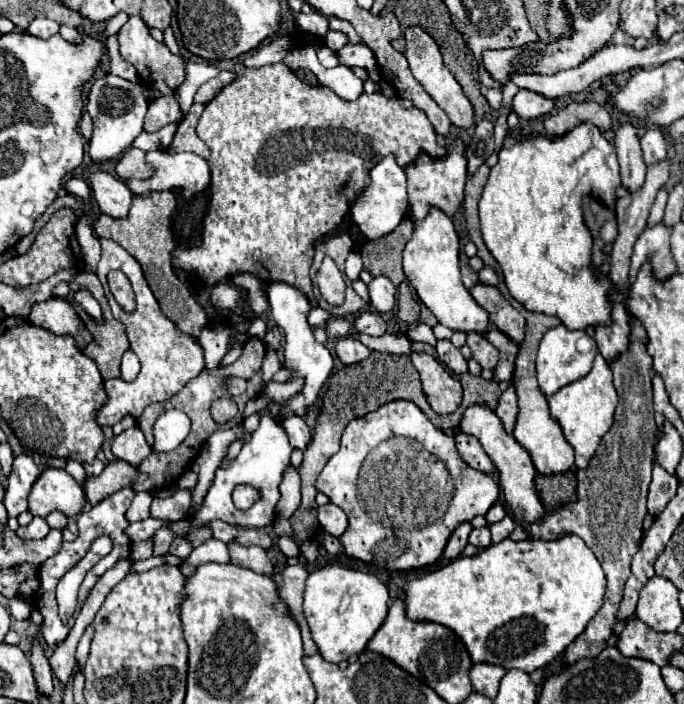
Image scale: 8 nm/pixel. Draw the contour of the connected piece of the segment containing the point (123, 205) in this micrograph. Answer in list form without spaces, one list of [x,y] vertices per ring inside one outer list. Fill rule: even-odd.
[[[103,171],[93,173],[89,181],[91,181],[91,189],[101,213],[109,217],[119,217],[119,219],[127,217],[133,203],[133,193],[125,187],[123,181]]]

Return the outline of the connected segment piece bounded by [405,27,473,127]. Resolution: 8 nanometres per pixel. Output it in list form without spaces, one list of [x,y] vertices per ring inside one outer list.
[[[409,27],[405,31],[405,41],[407,41],[405,57],[409,61],[409,67],[411,67],[411,73],[415,75],[415,79],[427,89],[427,93],[437,101],[437,105],[447,113],[447,117],[451,119],[453,125],[457,125],[457,127],[469,127],[473,123],[473,105],[465,97],[465,93],[463,93],[461,85],[457,83],[457,79],[445,67],[441,51],[439,51],[435,39],[429,33],[425,33],[421,27]]]

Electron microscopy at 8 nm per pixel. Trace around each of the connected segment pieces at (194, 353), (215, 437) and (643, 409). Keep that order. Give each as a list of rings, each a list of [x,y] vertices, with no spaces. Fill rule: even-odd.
[[[101,239],[101,259],[99,259],[99,265],[97,265],[95,273],[97,273],[99,281],[103,283],[105,297],[107,297],[107,301],[111,305],[113,317],[125,325],[131,349],[141,361],[141,371],[139,371],[139,375],[137,375],[137,379],[133,383],[123,383],[120,377],[104,382],[107,401],[99,407],[99,411],[95,415],[95,421],[101,427],[111,427],[111,425],[119,423],[127,415],[131,415],[135,421],[139,421],[145,407],[149,407],[153,403],[159,403],[159,401],[171,399],[193,377],[199,375],[199,371],[203,369],[205,363],[203,363],[201,345],[195,339],[179,333],[175,329],[175,325],[171,325],[171,321],[167,321],[167,317],[163,317],[163,313],[159,309],[159,303],[155,301],[155,297],[153,297],[153,293],[151,293],[151,289],[149,289],[149,285],[147,285],[147,281],[143,277],[141,265],[119,243],[115,243],[111,239]],[[113,269],[119,269],[129,277],[129,281],[133,285],[133,291],[135,291],[135,299],[137,299],[135,313],[125,313],[117,305],[117,301],[113,299],[113,295],[111,295],[111,291],[107,287],[107,273],[113,271]]]
[[[243,427],[215,431],[209,437],[207,445],[203,447],[203,453],[199,453],[199,457],[193,461],[193,471],[199,475],[199,481],[193,489],[193,501],[191,501],[191,509],[189,509],[191,515],[201,507],[201,501],[203,501],[203,497],[205,497],[213,477],[215,477],[217,467],[221,465],[225,453],[227,453],[229,443],[233,443],[239,437],[243,437]]]
[[[631,321],[631,347],[617,361],[611,363],[611,369],[613,369],[615,389],[619,393],[615,421],[613,421],[611,429],[605,433],[605,437],[601,439],[601,445],[597,447],[589,465],[585,469],[577,469],[577,473],[575,473],[577,475],[577,501],[559,505],[557,509],[545,513],[541,519],[537,519],[535,523],[529,525],[533,539],[551,539],[551,537],[561,537],[563,533],[575,533],[575,535],[583,537],[583,541],[595,553],[595,557],[599,559],[599,563],[607,575],[605,603],[603,603],[601,611],[591,619],[587,629],[567,647],[567,651],[565,651],[567,663],[575,663],[577,659],[583,659],[583,657],[597,657],[607,647],[607,641],[613,635],[613,625],[619,621],[617,611],[619,611],[619,603],[623,599],[623,587],[625,587],[627,577],[631,575],[631,559],[639,551],[639,541],[643,535],[641,525],[643,525],[643,517],[647,515],[647,491],[649,491],[651,467],[653,467],[653,459],[655,459],[657,425],[653,419],[651,357],[645,351],[645,329],[637,321]]]

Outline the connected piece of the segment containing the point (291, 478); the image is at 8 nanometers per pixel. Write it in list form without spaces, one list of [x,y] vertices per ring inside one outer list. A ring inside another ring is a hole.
[[[293,467],[287,469],[287,477],[283,477],[279,491],[281,491],[281,499],[277,503],[277,515],[289,519],[301,503],[301,487],[299,487],[297,469],[293,469]]]

